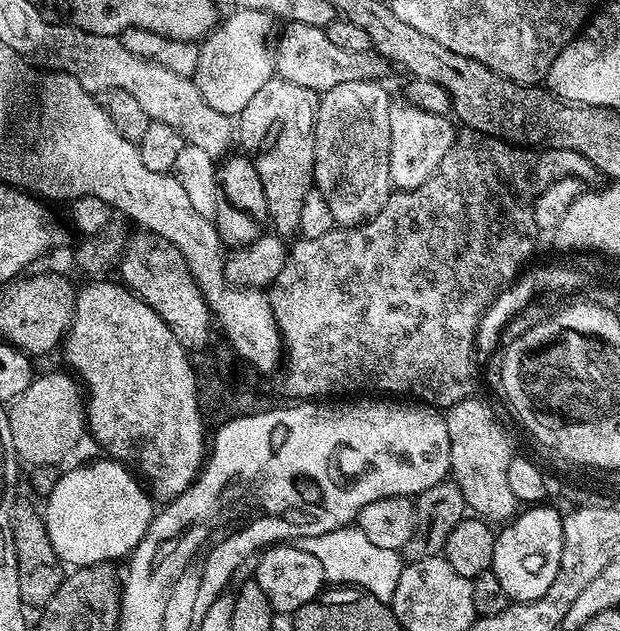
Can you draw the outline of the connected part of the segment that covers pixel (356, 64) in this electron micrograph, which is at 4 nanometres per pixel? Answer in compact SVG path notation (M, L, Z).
M292 22L283 25L281 30L273 47L274 68L277 77L288 80L292 84L300 84L300 88L325 92L336 88L336 84L352 84L352 80L376 82L385 79L388 63L386 59L374 53L373 49L348 52L332 44L332 40L328 40L326 31L321 26Z

